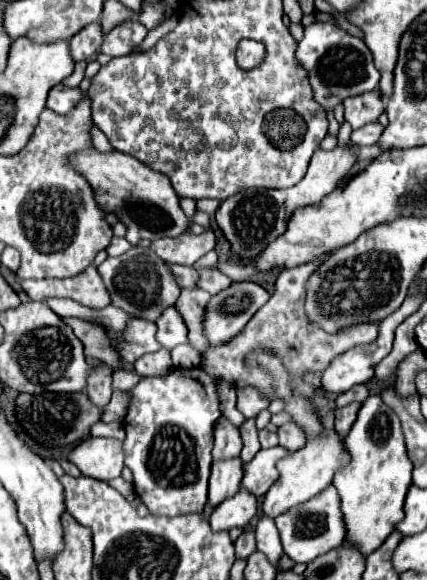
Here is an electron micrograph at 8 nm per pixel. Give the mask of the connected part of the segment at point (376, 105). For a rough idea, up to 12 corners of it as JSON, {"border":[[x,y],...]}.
{"border":[[379,88],[343,100],[351,128],[375,122],[383,110]]}

